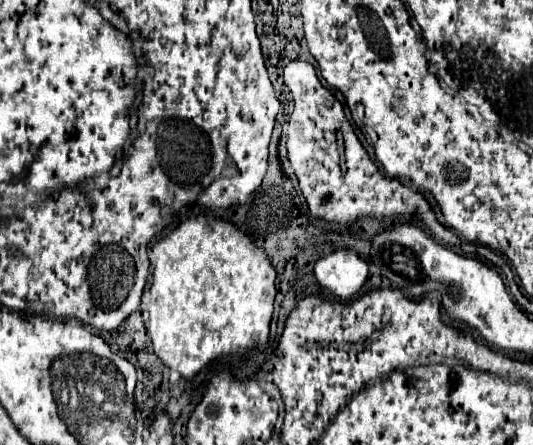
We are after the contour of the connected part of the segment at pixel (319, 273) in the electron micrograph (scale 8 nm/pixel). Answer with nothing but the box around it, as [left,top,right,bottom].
[315,250,369,302]

